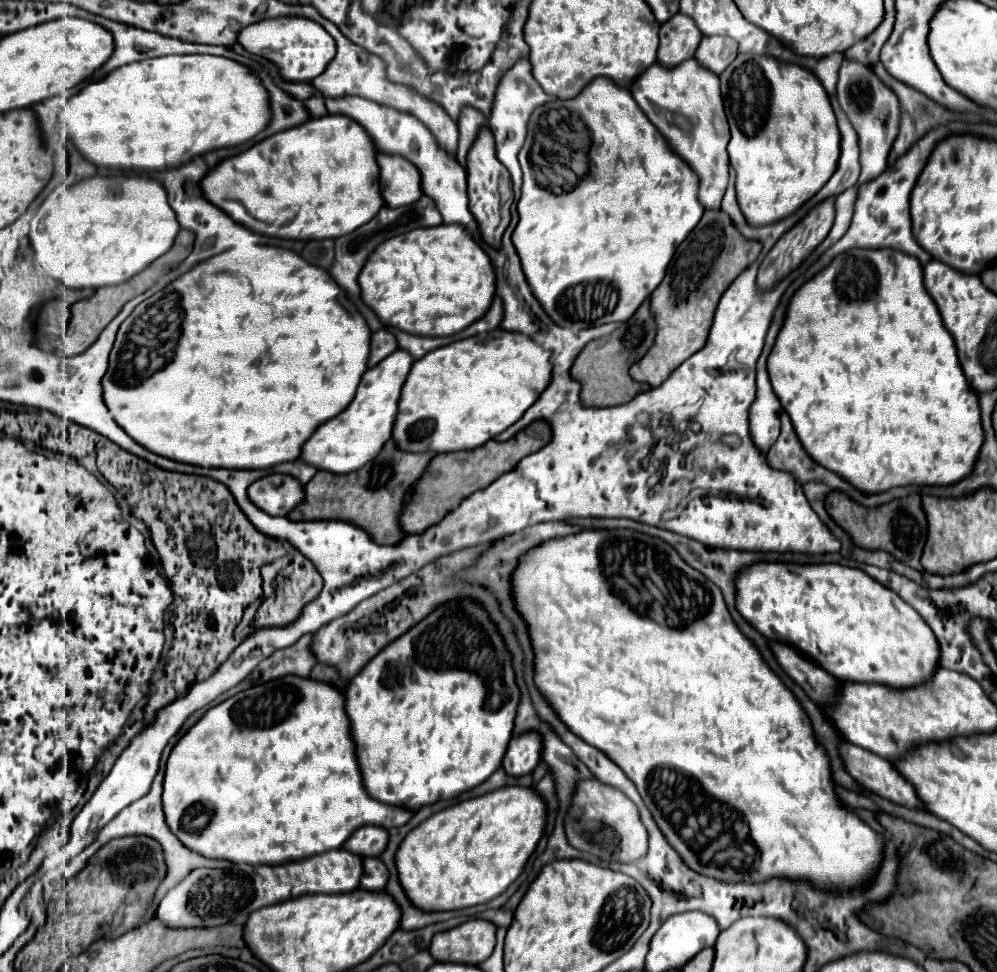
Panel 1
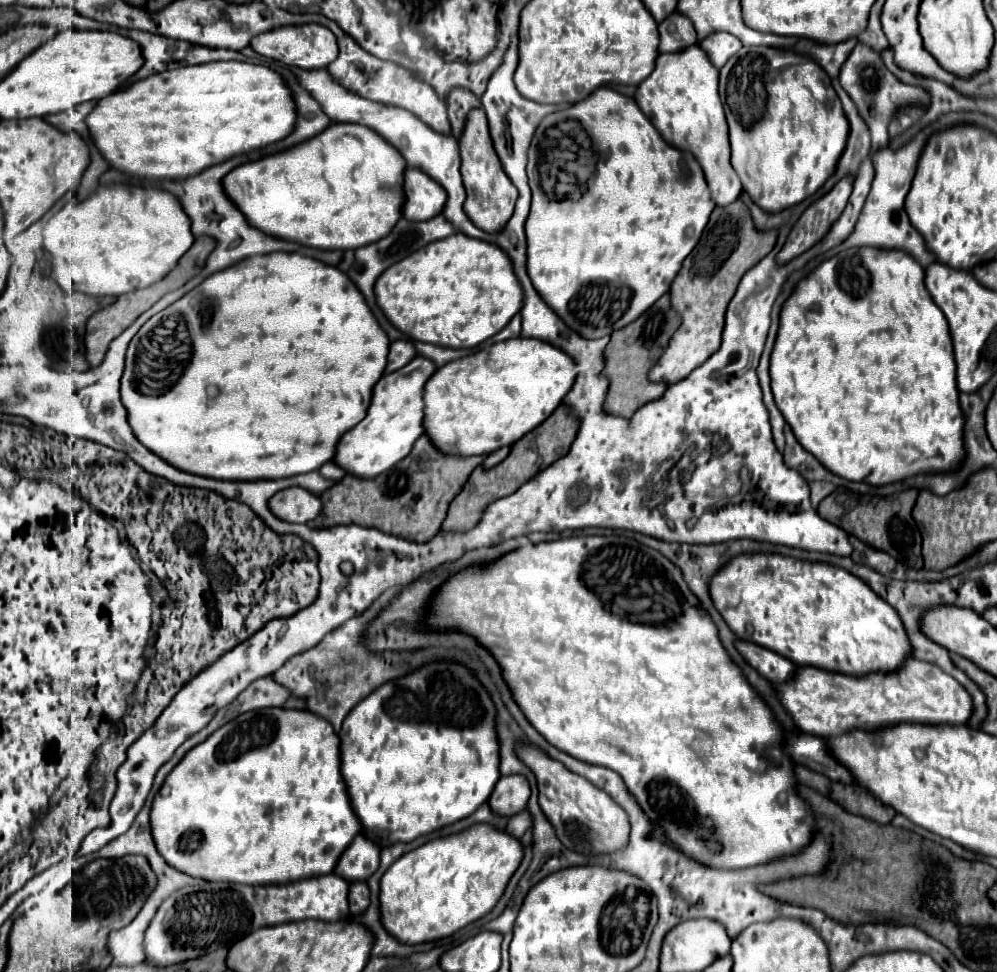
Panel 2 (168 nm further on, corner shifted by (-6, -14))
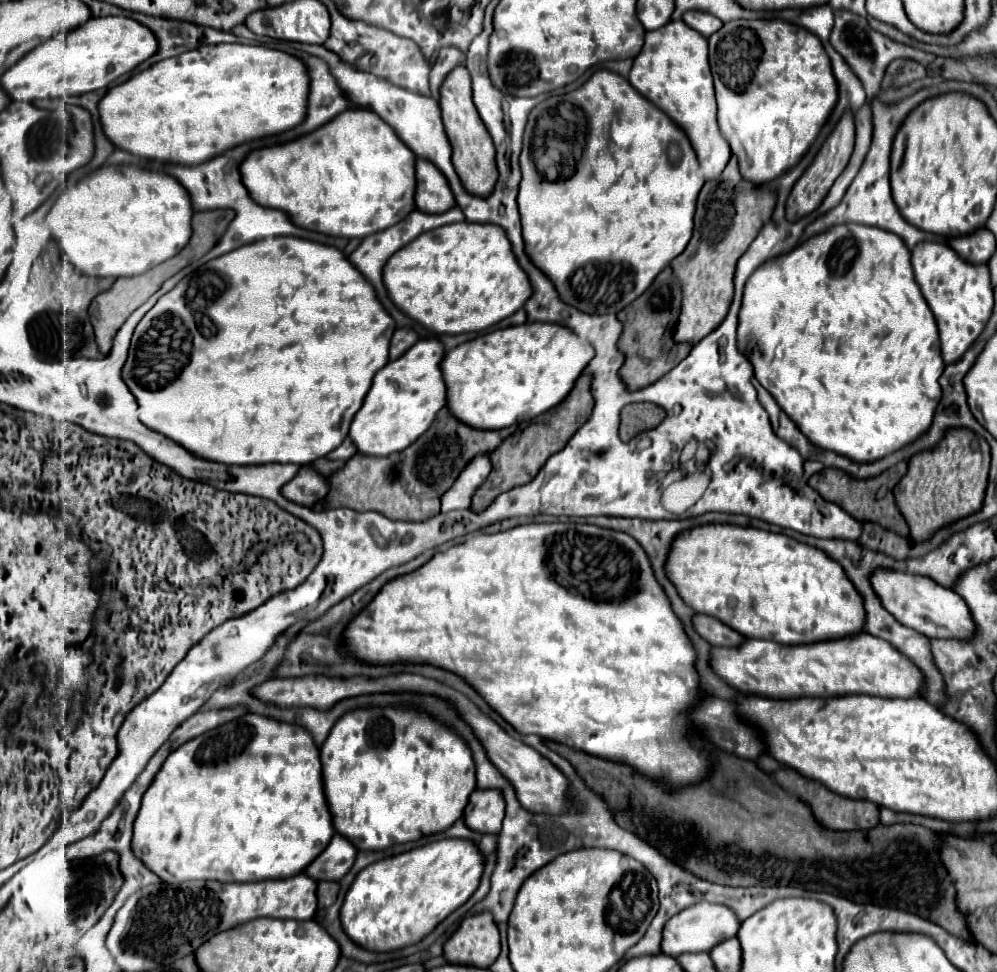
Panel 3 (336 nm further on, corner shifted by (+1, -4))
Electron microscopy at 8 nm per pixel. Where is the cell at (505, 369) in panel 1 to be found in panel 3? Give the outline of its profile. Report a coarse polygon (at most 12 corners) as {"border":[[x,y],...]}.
{"border":[[558,324],[488,332],[444,356],[446,408],[476,430],[532,420],[594,346]]}

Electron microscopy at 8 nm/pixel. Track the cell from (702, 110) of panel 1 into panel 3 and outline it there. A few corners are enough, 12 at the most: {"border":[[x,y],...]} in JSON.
{"border":[[682,20],[646,32],[628,82],[686,132],[704,180],[732,154],[708,40]]}

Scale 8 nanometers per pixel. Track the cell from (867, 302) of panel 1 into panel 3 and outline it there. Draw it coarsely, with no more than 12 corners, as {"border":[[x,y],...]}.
{"border":[[900,236],[768,260],[738,346],[814,446],[932,426],[938,324]]}

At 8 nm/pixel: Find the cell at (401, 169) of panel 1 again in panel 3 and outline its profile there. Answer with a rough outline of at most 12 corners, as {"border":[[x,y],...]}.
{"border":[[416,160],[416,208],[446,212],[452,190],[438,168]]}

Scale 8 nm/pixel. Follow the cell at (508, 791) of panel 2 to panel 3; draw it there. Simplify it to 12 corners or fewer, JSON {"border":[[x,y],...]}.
{"border":[[474,790],[464,810],[468,828],[500,832],[502,790]]}

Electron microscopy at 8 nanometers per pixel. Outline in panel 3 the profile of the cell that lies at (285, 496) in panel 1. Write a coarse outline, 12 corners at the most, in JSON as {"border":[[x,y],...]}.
{"border":[[312,468],[282,486],[282,496],[312,506],[328,494],[328,482]]}

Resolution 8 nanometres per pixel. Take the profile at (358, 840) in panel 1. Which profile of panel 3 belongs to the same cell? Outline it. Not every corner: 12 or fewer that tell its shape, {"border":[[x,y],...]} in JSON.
{"border":[[342,834],[304,872],[314,880],[340,880],[358,850]]}

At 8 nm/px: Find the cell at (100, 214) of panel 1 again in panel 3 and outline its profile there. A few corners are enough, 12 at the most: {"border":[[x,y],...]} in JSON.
{"border":[[102,166],[44,224],[84,276],[138,276],[190,240],[186,188]]}

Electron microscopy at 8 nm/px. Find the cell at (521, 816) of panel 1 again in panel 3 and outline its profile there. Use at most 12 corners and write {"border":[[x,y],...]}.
{"border":[[444,838],[366,866],[342,924],[368,950],[420,942],[480,886]]}

